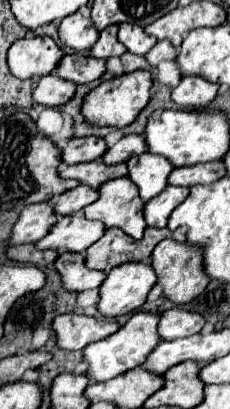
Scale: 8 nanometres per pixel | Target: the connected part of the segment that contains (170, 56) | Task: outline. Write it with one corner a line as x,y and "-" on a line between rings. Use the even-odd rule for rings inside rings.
167,40
157,42
157,44
145,54
145,58
147,58
147,62
149,62
151,66
157,66
161,60
175,60
175,56
177,56
177,52
175,52
175,48
171,46
171,42
167,42

